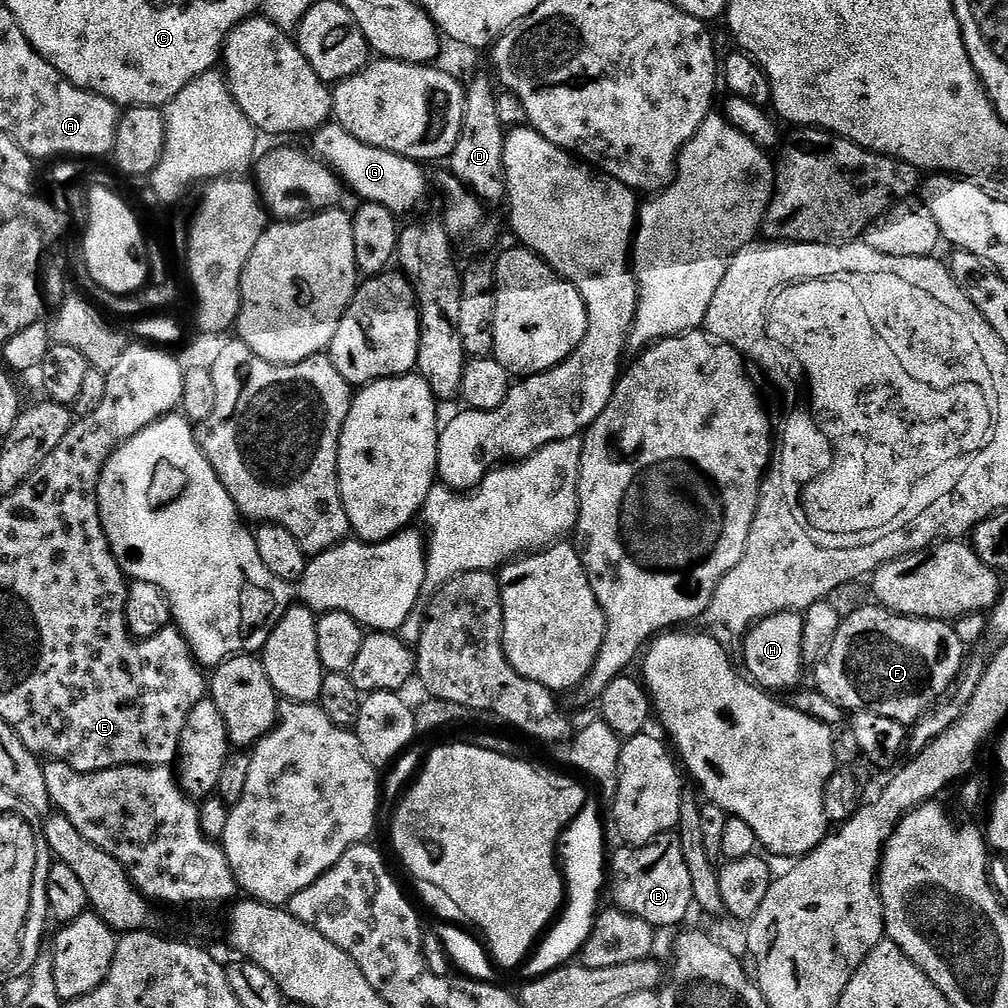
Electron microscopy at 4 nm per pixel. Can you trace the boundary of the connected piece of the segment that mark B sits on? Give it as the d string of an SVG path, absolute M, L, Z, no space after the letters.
M675 831L667 832L666 835L658 837L656 840L651 840L648 844L641 844L639 846L620 846L616 853L611 853L610 856L610 884L612 880L612 896L615 907L620 908L624 912L629 912L632 916L642 918L653 928L663 930L663 928L672 928L675 924L680 924L688 916L688 911L693 911L694 901L692 899L692 887L690 886L690 870L686 866L686 857L682 855L682 842L679 835Z

